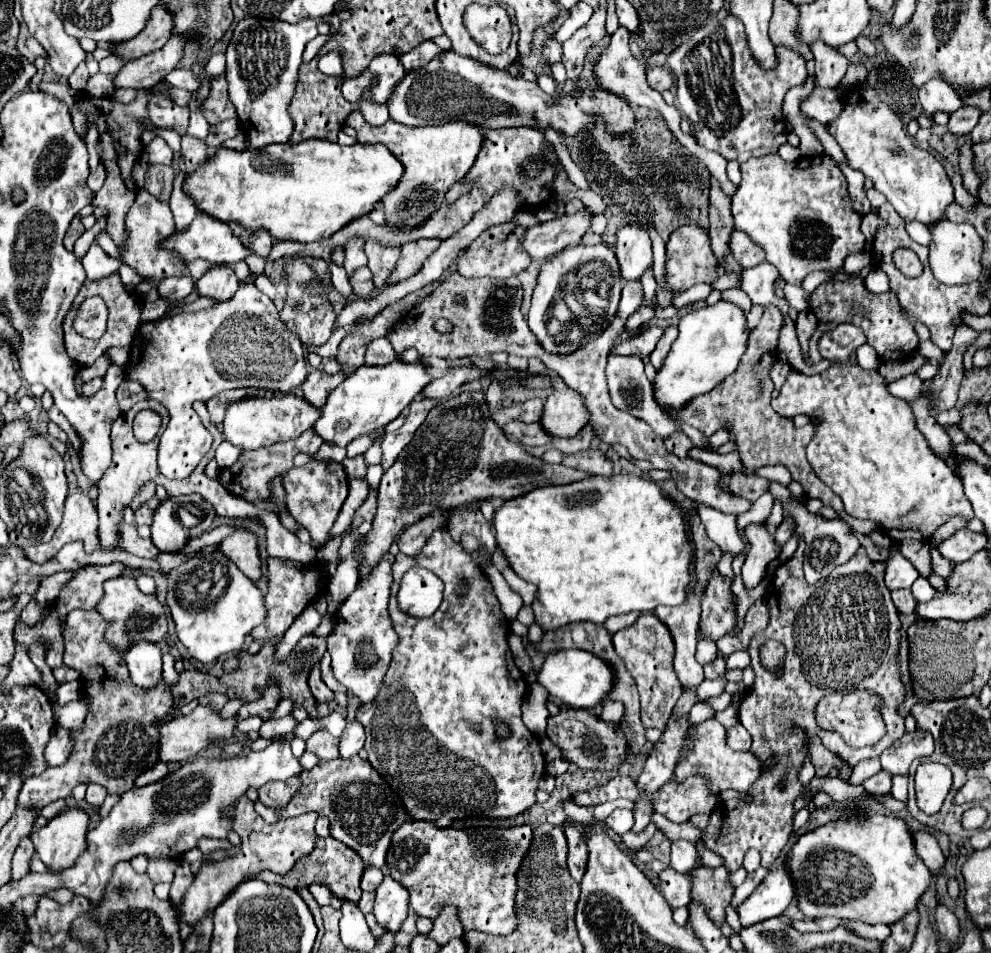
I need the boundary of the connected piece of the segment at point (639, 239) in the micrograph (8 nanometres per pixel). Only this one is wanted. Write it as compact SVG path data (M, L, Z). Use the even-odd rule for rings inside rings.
M626 224L616 232L616 260L620 264L622 278L640 280L642 272L652 266L650 238L638 224Z

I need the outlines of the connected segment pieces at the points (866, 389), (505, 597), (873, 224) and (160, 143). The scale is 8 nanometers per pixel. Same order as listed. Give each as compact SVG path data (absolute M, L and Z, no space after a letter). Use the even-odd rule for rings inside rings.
M841 324L834 330L826 330L818 340L818 350L822 358L834 362L832 368L818 376L804 376L802 372L792 370L780 390L780 396L772 400L772 408L786 418L794 418L798 414L820 418L816 436L806 448L806 456L816 476L842 498L844 510L850 516L880 524L880 528L890 532L888 538L894 542L902 542L906 538L928 540L930 532L944 524L950 514L972 514L972 506L968 504L962 484L952 474L950 466L932 452L924 434L916 428L916 420L908 404L888 392L884 378L876 370L862 370L858 364L850 362L850 354L860 344L864 344L864 332L856 326Z
M488 566L486 576L494 586L494 594L498 596L498 602L500 602L500 608L502 608L504 616L508 620L516 620L516 614L522 608L522 598L514 590L510 590L510 586L504 580L504 576L494 566Z
M868 212L868 214L864 216L864 220L862 220L862 232L864 232L864 236L866 236L868 242L874 238L874 234L876 234L876 230L878 230L880 226L884 226L884 222L878 218L876 212Z
M158 136L156 140L152 140L152 142L144 148L142 160L144 160L146 164L164 164L164 166L172 166L174 152L170 150L170 146L166 144L166 141Z

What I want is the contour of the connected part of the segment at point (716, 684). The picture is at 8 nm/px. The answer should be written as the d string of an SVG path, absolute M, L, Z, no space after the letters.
M719 677L716 680L704 679L697 687L697 697L700 701L704 701L710 697L719 696L725 688L727 680L724 677Z

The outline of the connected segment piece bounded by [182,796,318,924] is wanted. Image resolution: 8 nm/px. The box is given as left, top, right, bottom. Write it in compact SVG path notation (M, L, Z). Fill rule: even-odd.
M242 796L236 802L234 820L232 820L232 830L238 830L240 838L244 840L240 854L236 854L234 858L228 858L224 862L204 862L202 864L200 872L196 874L192 886L188 888L188 892L184 896L182 918L188 924L194 924L208 910L214 910L216 904L220 904L220 900L224 900L224 896L228 896L228 892L232 892L232 888L236 888L236 884L244 882L248 874L256 874L260 870L272 870L276 874L286 874L296 864L296 860L300 860L302 856L308 856L308 852L312 852L312 848L316 844L316 832L314 832L316 818L318 818L316 812L306 812L302 816L288 818L288 820L282 820L282 822L270 826L270 824L264 824L262 818L254 812L254 804L246 796Z

